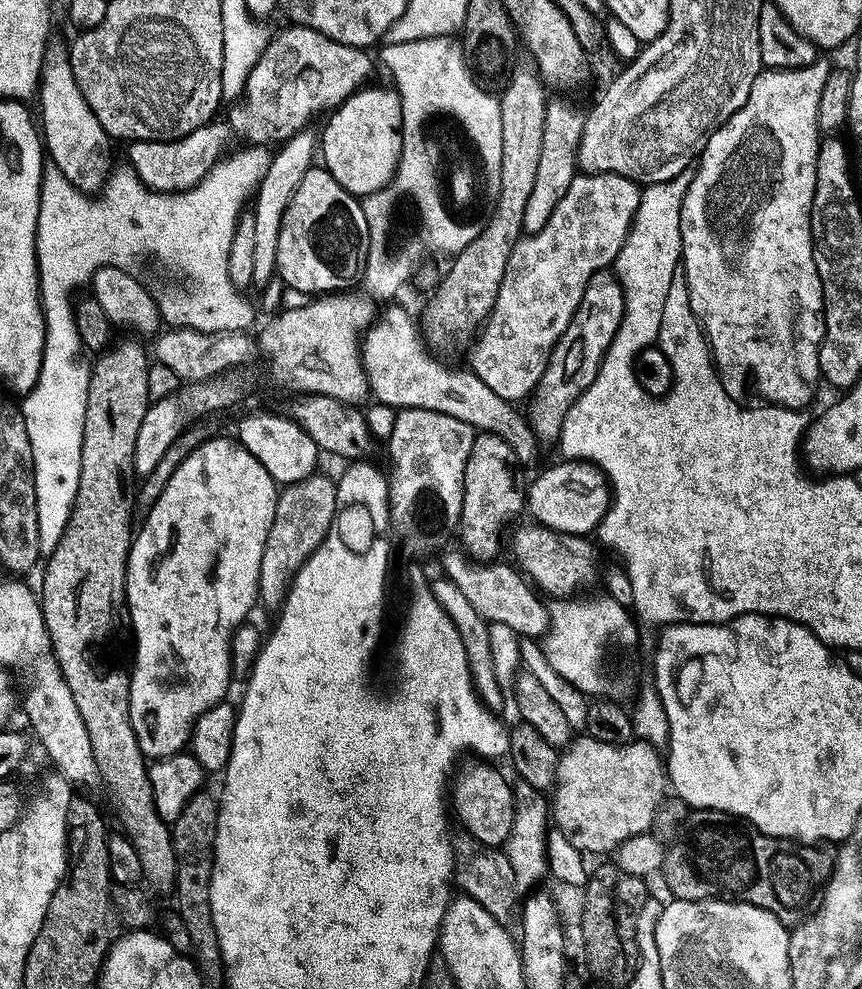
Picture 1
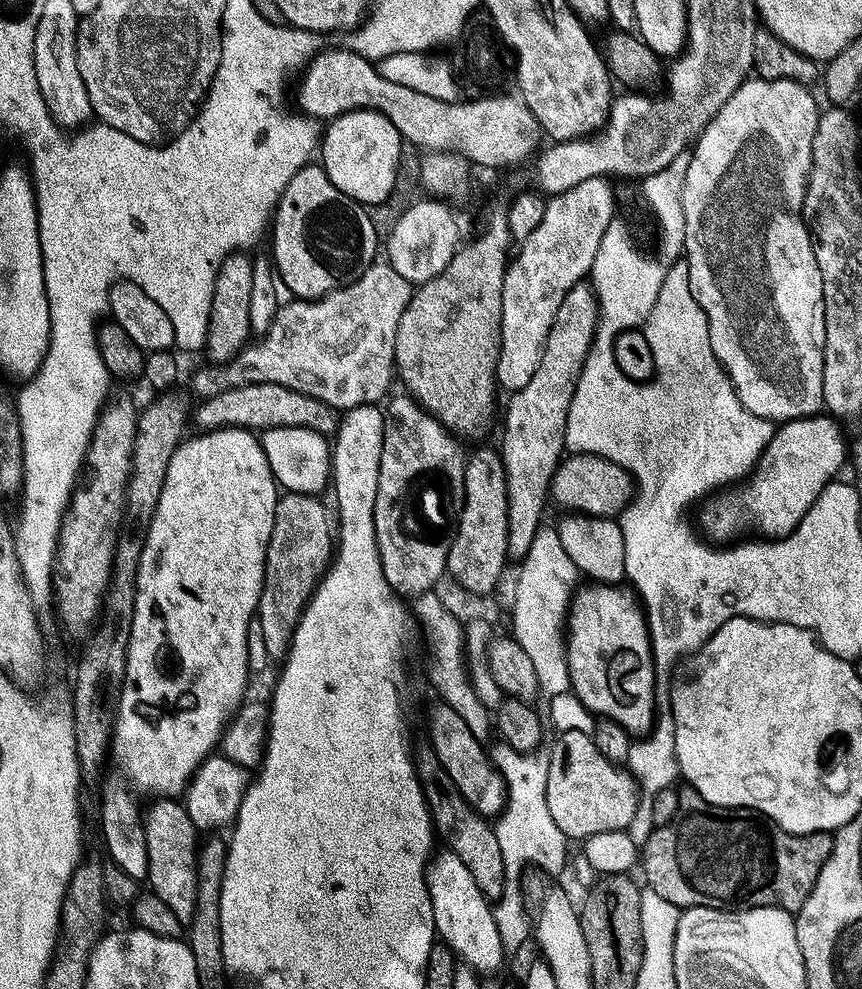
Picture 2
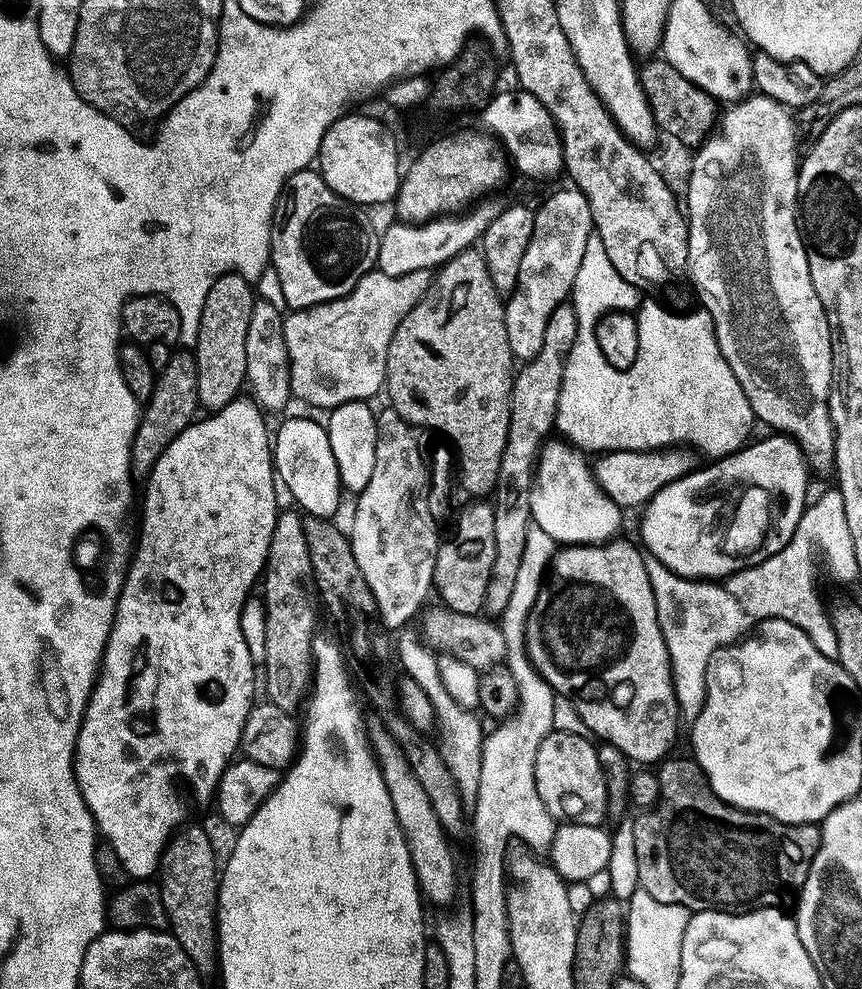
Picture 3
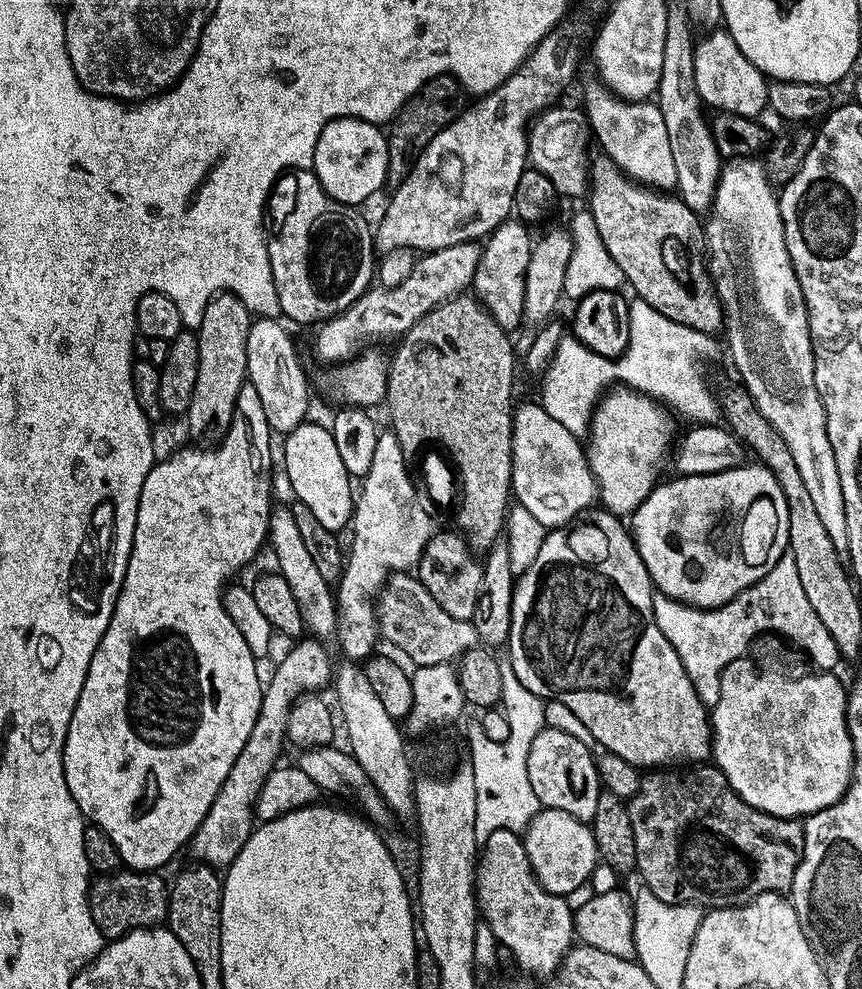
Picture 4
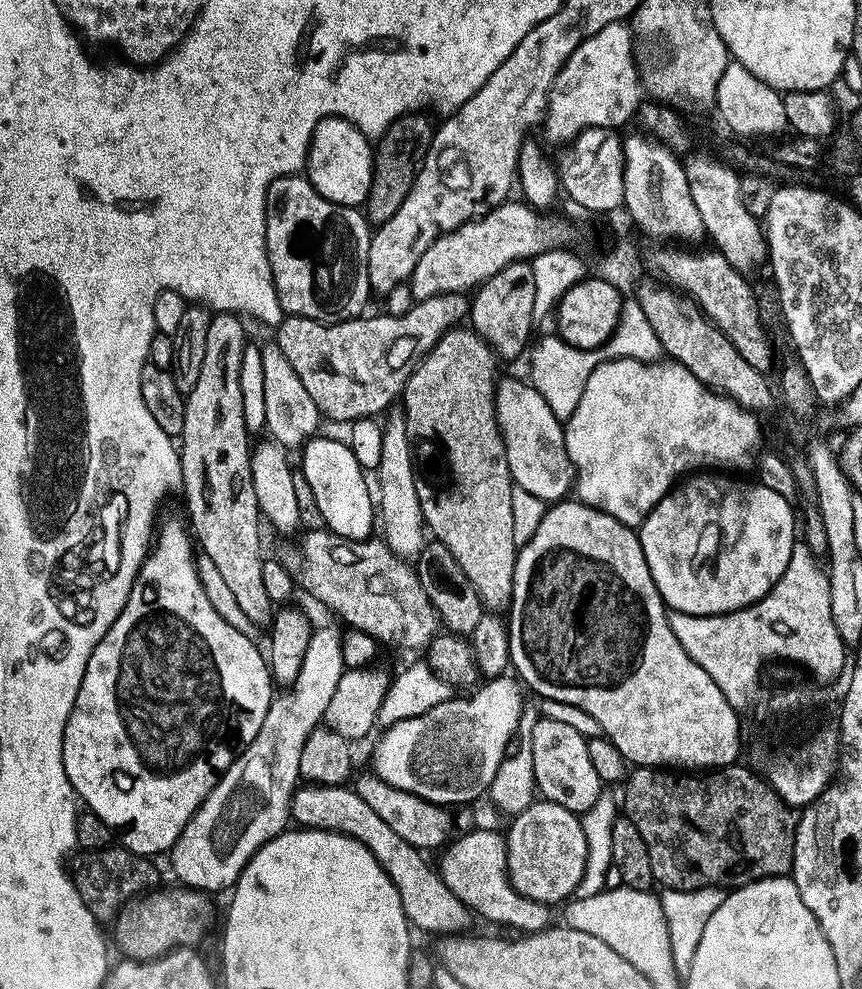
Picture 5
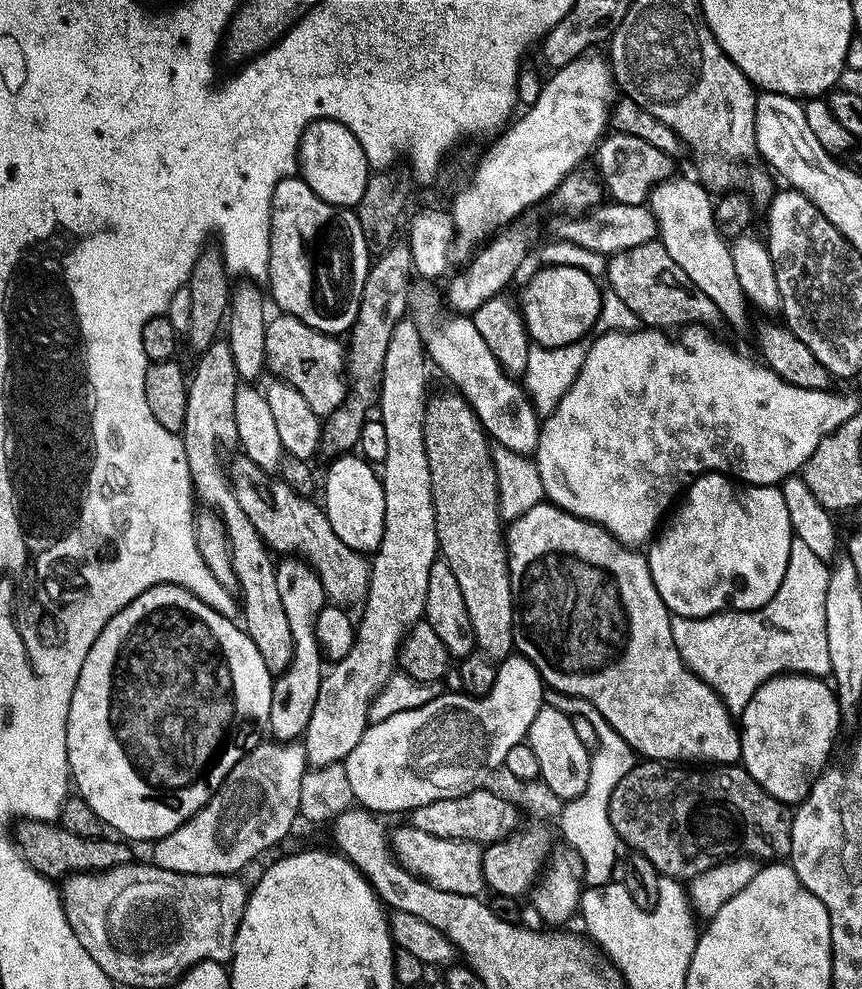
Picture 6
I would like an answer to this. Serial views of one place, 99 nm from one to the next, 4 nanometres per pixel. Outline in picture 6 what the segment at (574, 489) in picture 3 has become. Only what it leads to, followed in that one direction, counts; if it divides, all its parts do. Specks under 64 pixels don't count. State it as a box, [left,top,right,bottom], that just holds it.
[408,278,541,455]

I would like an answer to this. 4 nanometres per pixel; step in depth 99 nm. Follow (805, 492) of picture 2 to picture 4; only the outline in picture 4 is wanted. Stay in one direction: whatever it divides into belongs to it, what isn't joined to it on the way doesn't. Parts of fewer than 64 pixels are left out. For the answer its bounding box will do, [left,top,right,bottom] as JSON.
[630,462,790,609]

